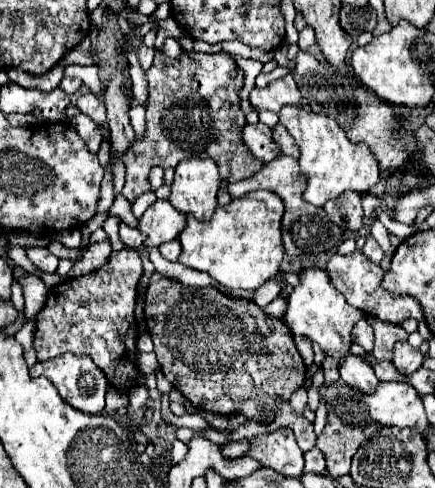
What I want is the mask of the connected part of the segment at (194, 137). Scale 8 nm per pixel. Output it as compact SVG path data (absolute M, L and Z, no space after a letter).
M197 52L181 60L157 54L153 66L147 70L147 82L147 136L135 140L123 156L127 182L121 194L129 202L151 190L148 189L148 176L153 166L175 168L183 158L215 160L225 182L239 182L261 170L263 162L251 156L245 146L241 148L245 114L239 108L239 90L243 86L243 72L229 54Z

